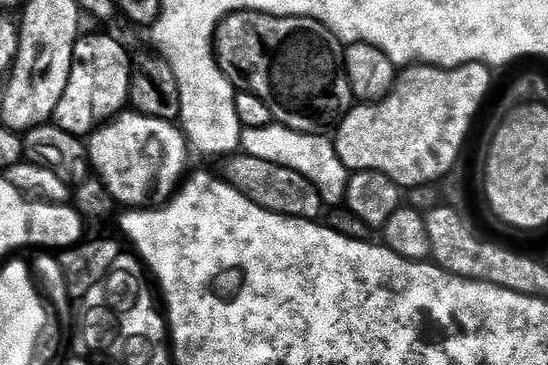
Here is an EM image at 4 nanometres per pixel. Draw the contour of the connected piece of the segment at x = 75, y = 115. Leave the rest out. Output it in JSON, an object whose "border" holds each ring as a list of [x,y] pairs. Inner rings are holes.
{"border":[[[84,33],[73,48],[73,68],[69,72],[69,84],[57,103],[54,125],[65,132],[90,136],[105,122],[124,113],[131,97],[131,71],[133,58],[115,38],[107,34]]]}

